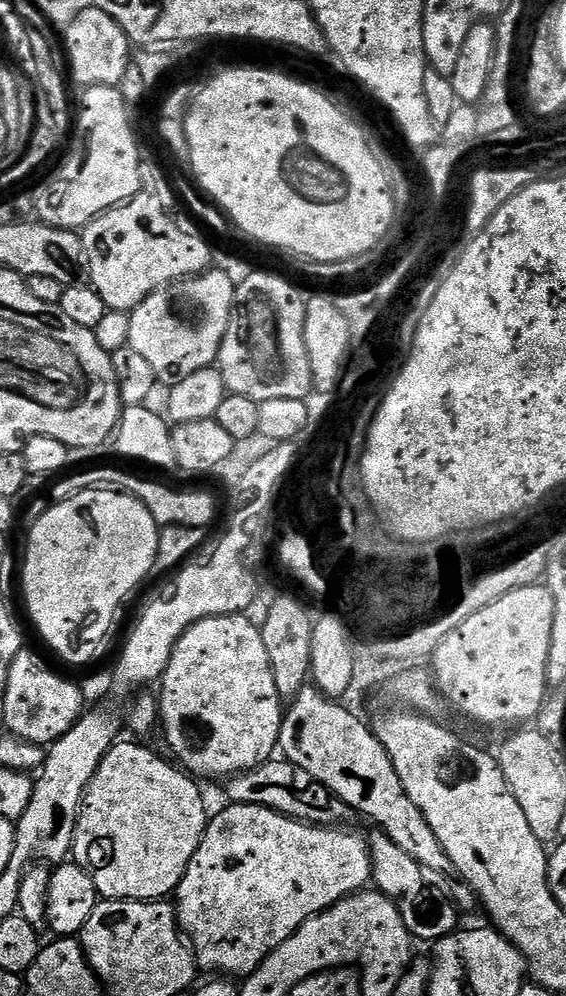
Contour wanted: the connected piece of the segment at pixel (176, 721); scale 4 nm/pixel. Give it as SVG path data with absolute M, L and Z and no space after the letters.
M244 614L215 616L190 626L182 634L159 685L158 720L162 728L164 724L164 740L176 755L175 763L193 777L231 778L249 772L273 759L280 743L282 697L274 686L266 642L262 642L259 627L248 618Z

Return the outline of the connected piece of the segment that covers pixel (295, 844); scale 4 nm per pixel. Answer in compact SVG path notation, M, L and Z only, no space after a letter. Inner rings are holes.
M229 803L213 815L204 837L174 893L176 919L190 941L197 965L208 974L247 978L282 942L286 942L311 916L325 912L340 900L361 891L372 880L372 849L369 841L343 827L322 828L292 820L253 804Z

